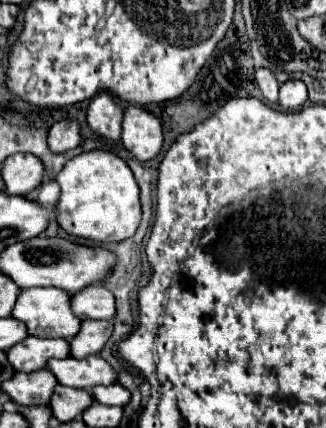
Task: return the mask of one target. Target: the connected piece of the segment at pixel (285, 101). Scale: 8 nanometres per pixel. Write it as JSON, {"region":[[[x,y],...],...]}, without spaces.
{"region":[[[286,80],[280,86],[280,100],[278,102],[282,108],[294,110],[294,108],[304,106],[306,100],[308,100],[308,90],[302,80]]]}

